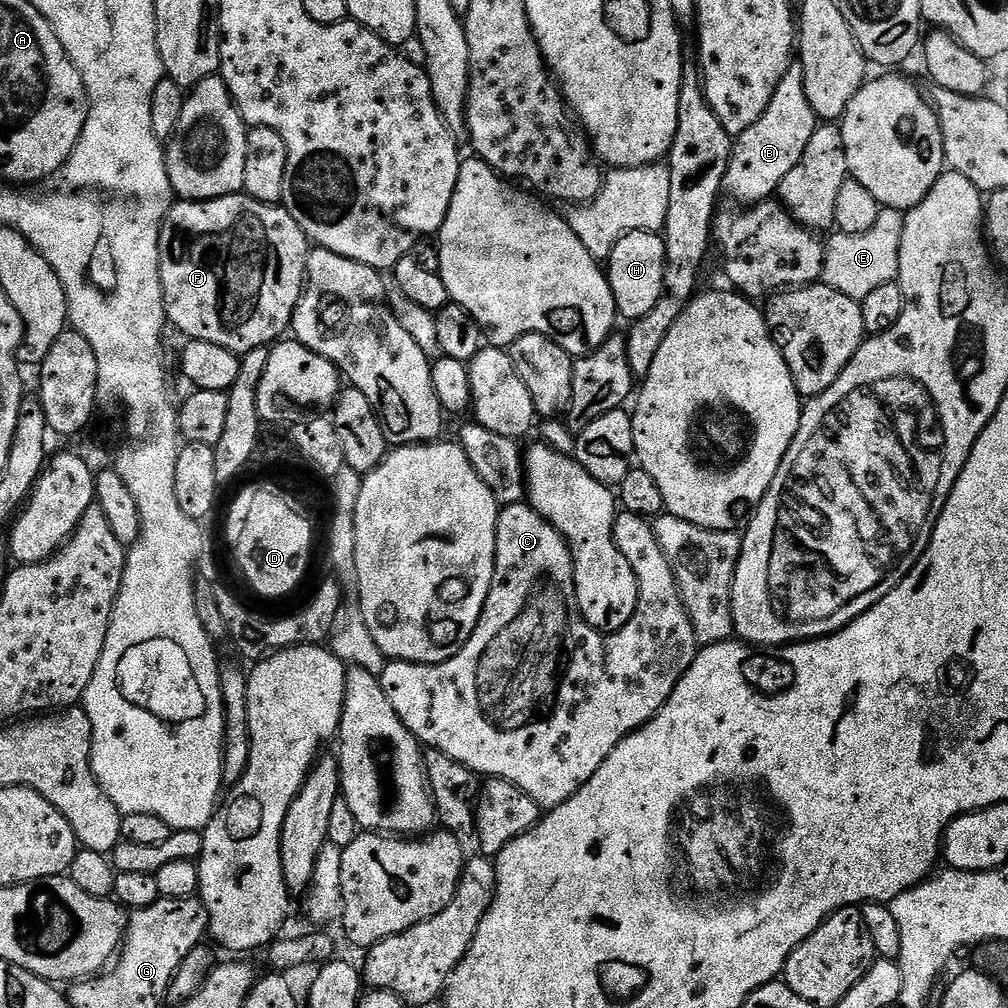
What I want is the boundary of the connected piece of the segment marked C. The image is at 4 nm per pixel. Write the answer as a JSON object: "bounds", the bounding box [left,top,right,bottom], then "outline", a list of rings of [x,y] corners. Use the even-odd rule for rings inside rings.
{"bounds":[380,502,698,810],"outline":[[[527,502],[505,504],[500,509],[496,527],[494,578],[474,634],[470,634],[470,638],[464,643],[462,650],[458,650],[458,654],[454,654],[454,658],[450,658],[446,662],[411,664],[405,660],[394,660],[385,663],[380,675],[380,685],[382,690],[386,690],[386,698],[390,698],[390,706],[394,706],[398,718],[402,718],[404,725],[412,731],[413,736],[420,741],[421,745],[437,748],[442,754],[454,758],[454,762],[462,762],[462,766],[466,766],[471,772],[477,773],[481,777],[505,780],[518,786],[523,792],[530,794],[530,798],[534,798],[534,802],[542,810],[551,810],[562,806],[571,796],[578,794],[578,790],[582,786],[586,786],[586,782],[590,782],[590,778],[594,778],[594,770],[598,770],[598,766],[602,766],[602,762],[606,762],[606,758],[610,758],[614,746],[618,746],[618,742],[622,742],[622,738],[626,738],[631,732],[637,732],[643,724],[654,718],[654,714],[658,714],[658,710],[662,710],[662,706],[670,698],[674,686],[678,686],[682,674],[686,674],[686,670],[694,662],[698,651],[694,626],[690,622],[688,611],[684,609],[684,603],[680,597],[674,574],[670,570],[670,564],[666,562],[666,556],[662,554],[662,548],[658,546],[658,538],[654,538],[651,523],[643,516],[621,511],[617,515],[616,525],[612,532],[616,536],[618,550],[626,558],[626,562],[630,562],[637,580],[640,581],[638,606],[634,610],[630,622],[618,629],[617,632],[605,634],[596,628],[591,628],[579,614],[573,614],[569,618],[568,624],[555,624],[552,620],[520,620],[535,592],[548,592],[551,588],[557,588],[560,592],[571,593],[573,591],[572,551],[568,548],[563,536],[558,534],[558,530],[554,530],[554,526],[550,526],[550,522],[542,519],[532,509],[531,504]]]}

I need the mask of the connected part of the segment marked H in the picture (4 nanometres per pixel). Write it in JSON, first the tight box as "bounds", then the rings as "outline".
{"bounds":[606,232,666,322],"outline":[[[657,232],[627,233],[608,255],[606,271],[610,290],[614,294],[617,313],[628,322],[634,322],[654,306],[658,306],[658,298],[662,298],[662,278],[666,274],[666,246],[664,237]]]}

